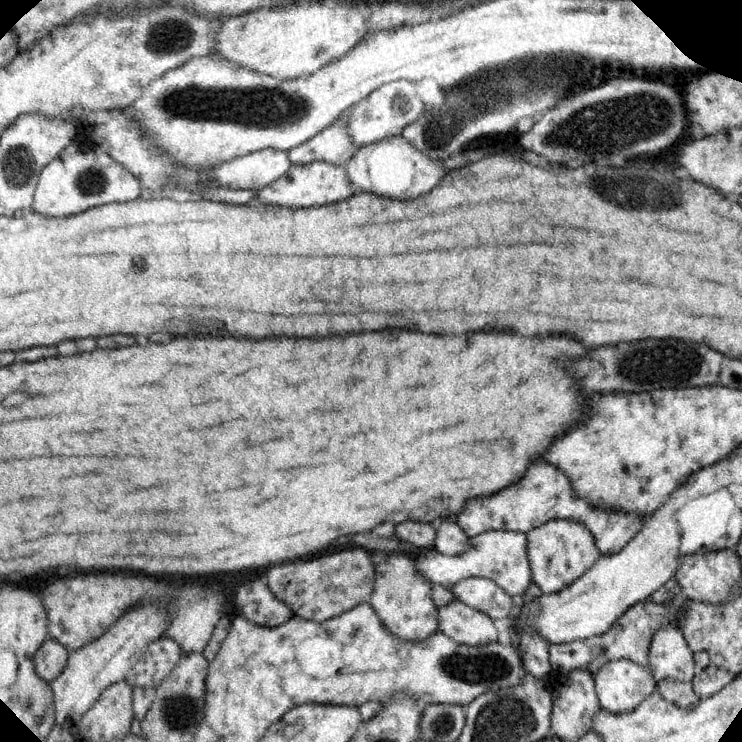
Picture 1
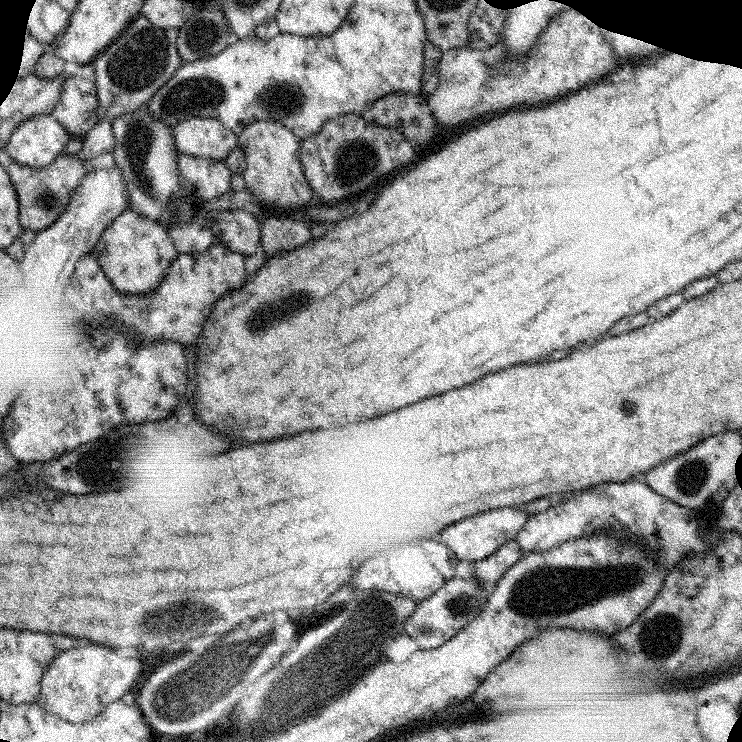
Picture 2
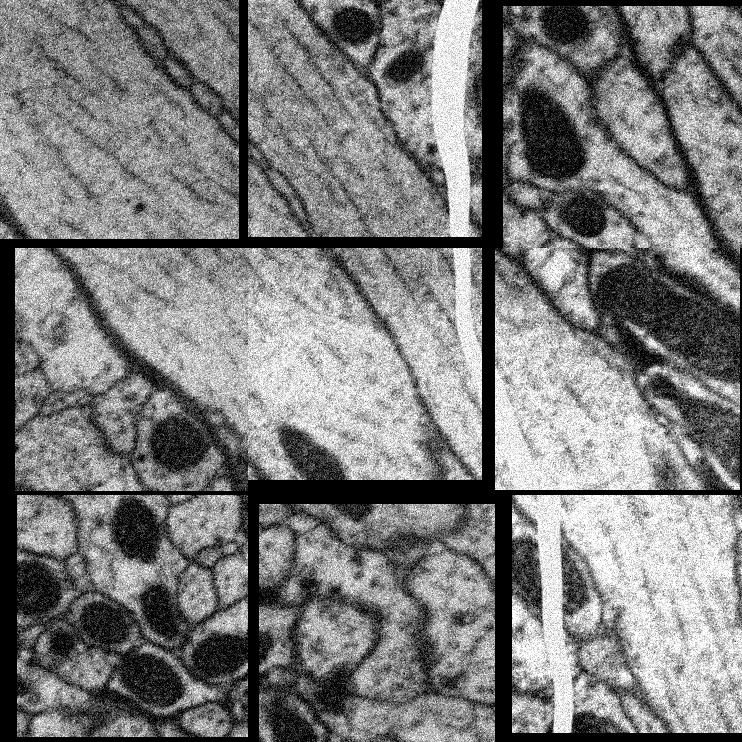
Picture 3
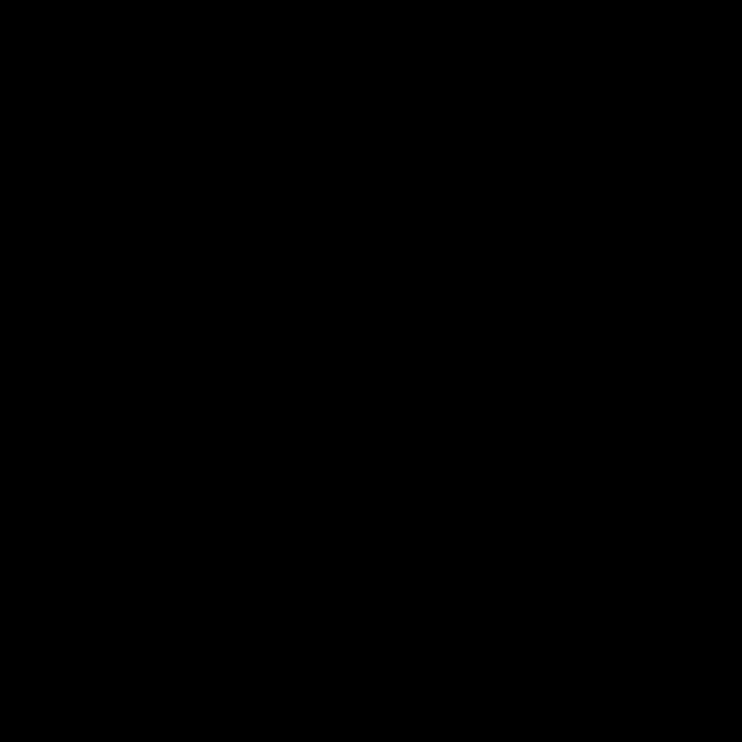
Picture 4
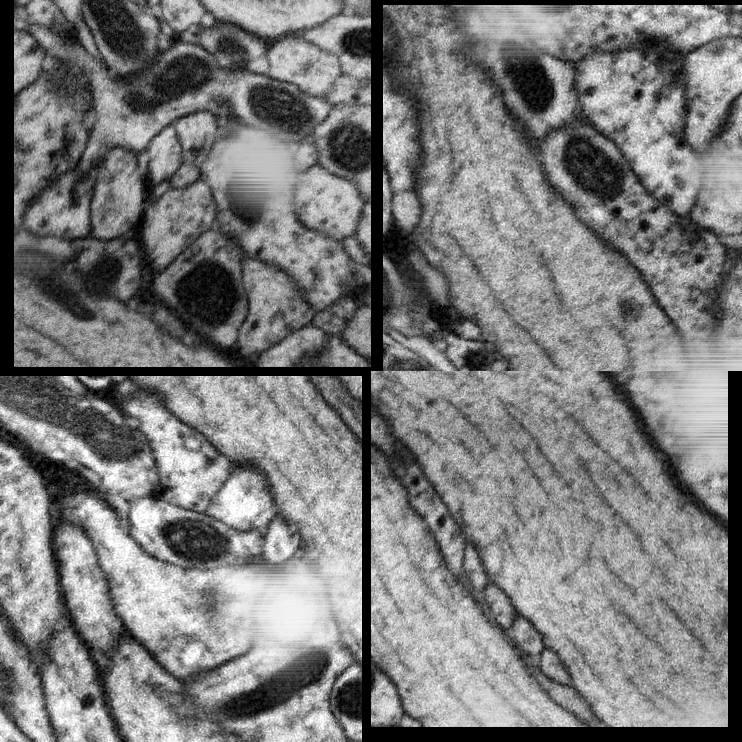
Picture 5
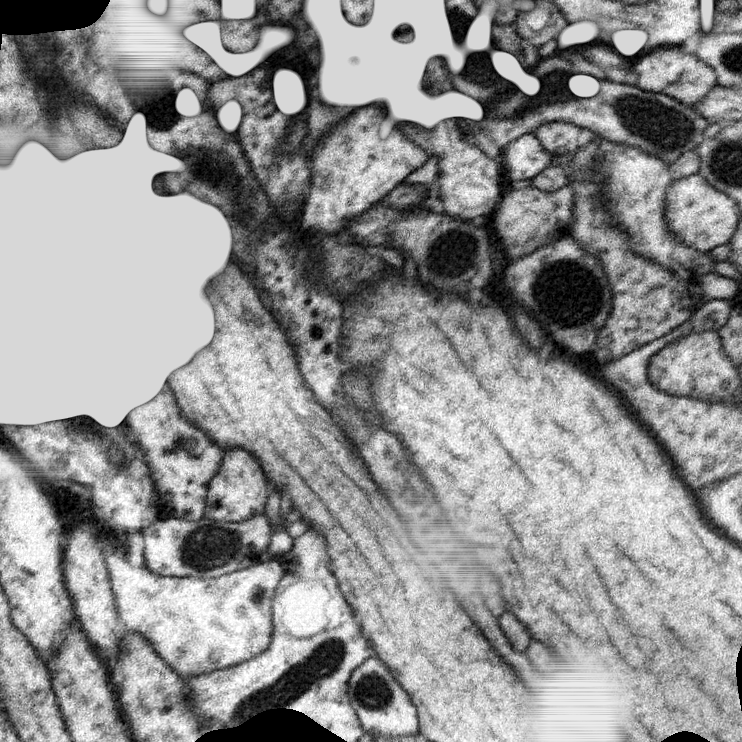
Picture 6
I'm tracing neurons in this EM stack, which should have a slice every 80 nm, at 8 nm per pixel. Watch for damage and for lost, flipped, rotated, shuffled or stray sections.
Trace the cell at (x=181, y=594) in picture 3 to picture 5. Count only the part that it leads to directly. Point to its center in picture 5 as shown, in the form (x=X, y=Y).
(x=197, y=133)

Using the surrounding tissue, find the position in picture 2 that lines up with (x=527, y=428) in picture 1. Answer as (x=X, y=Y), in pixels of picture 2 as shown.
(x=204, y=367)

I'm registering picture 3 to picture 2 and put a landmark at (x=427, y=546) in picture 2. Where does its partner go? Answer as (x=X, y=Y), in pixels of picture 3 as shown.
(x=530, y=262)

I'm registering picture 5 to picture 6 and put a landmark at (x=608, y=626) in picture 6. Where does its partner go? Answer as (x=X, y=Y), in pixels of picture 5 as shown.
(x=586, y=601)

